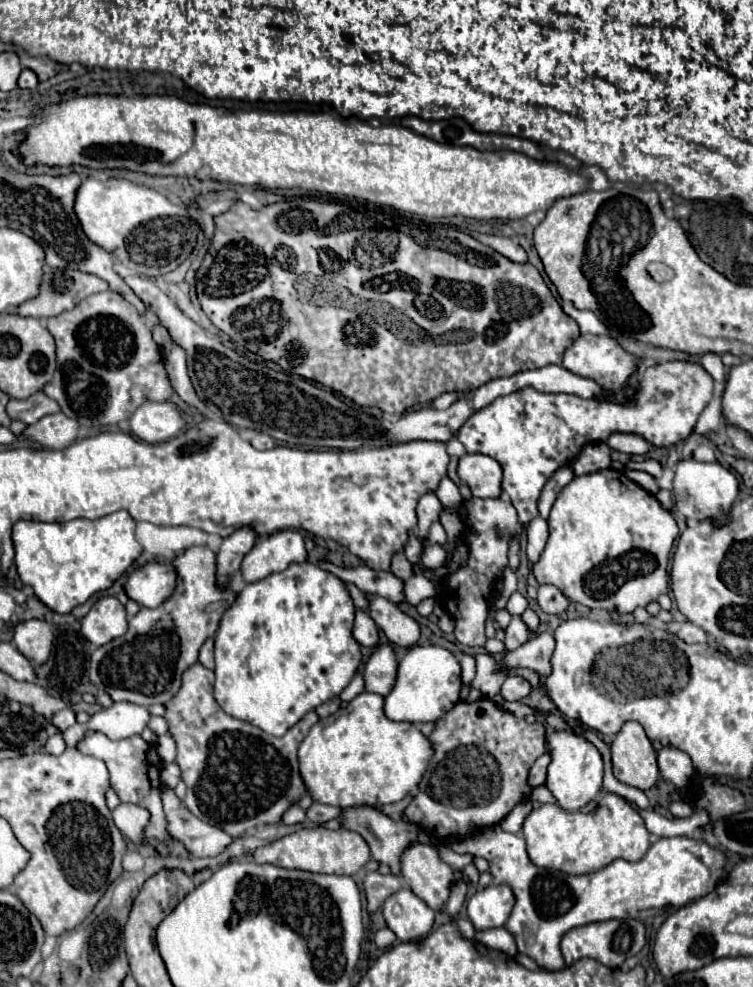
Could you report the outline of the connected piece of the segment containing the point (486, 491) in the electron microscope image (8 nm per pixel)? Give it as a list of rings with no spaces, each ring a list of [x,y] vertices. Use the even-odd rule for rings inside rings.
[[[467,453],[459,459],[457,473],[465,481],[475,497],[499,497],[501,495],[501,465],[487,455]]]

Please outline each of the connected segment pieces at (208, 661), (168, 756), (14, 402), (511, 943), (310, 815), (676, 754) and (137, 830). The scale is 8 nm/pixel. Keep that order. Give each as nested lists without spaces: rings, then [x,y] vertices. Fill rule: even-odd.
[[[207,639],[205,645],[201,647],[201,653],[199,653],[199,663],[205,665],[207,669],[213,669],[213,639]]]
[[[165,733],[165,735],[161,735],[157,739],[157,749],[159,749],[159,755],[161,755],[163,761],[169,761],[169,763],[175,761],[177,749],[175,749],[175,741],[173,741],[173,737],[169,733]]]
[[[43,391],[33,393],[27,399],[11,399],[7,405],[7,413],[11,419],[19,419],[27,425],[39,421],[45,415],[57,413],[59,411],[59,403],[49,399]]]
[[[495,927],[495,929],[485,929],[485,931],[475,931],[475,939],[483,945],[487,945],[489,949],[497,949],[503,951],[511,957],[517,955],[517,945],[515,945],[515,937],[513,933],[509,933],[505,927]]]
[[[313,803],[309,809],[307,809],[307,819],[317,823],[317,825],[323,825],[335,817],[341,815],[341,809],[339,807],[333,807],[333,805],[325,805],[325,803]]]
[[[663,747],[659,751],[657,759],[659,759],[659,773],[665,781],[669,781],[671,785],[675,785],[679,789],[691,783],[695,769],[693,769],[687,753],[683,753],[679,749]]]
[[[121,803],[111,811],[111,815],[115,817],[115,825],[127,839],[131,839],[133,843],[143,843],[143,839],[145,839],[143,829],[149,821],[149,813],[143,807],[137,807],[131,803]]]

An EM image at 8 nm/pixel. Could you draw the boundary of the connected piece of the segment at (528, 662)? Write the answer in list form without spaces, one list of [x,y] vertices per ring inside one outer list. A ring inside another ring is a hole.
[[[541,633],[531,637],[525,645],[515,651],[509,651],[501,661],[505,667],[527,667],[541,677],[551,673],[551,653],[555,647],[555,639],[551,633]]]

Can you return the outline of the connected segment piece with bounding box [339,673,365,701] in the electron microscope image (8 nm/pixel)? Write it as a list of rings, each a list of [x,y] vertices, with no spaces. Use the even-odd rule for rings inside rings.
[[[355,673],[355,677],[351,679],[351,683],[343,689],[343,693],[339,695],[343,701],[351,701],[353,697],[357,697],[359,693],[365,691],[365,685],[363,685],[363,675],[361,673]]]

